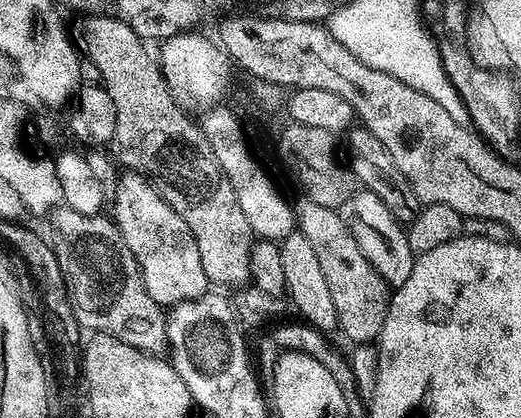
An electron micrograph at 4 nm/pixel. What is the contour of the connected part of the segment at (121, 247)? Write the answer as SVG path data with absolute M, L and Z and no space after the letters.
M61 205L51 215L50 221L56 229L56 239L51 239L50 245L56 254L64 289L68 293L68 303L72 306L77 325L88 332L96 330L121 333L125 339L134 343L134 348L144 351L145 354L163 355L169 349L169 319L164 316L165 311L161 306L146 292L138 264L130 248L126 248L126 240L122 240L122 232L115 221L103 213L83 214L74 212L74 208L65 205Z

